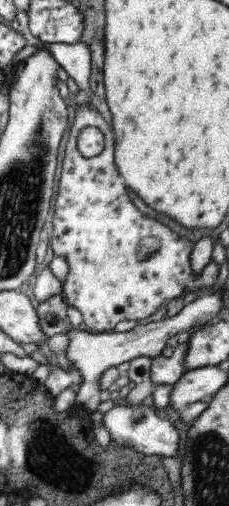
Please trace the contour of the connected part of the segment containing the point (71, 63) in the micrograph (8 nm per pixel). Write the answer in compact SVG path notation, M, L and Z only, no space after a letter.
M38 42L39 52L47 52L67 74L74 78L78 87L87 90L90 76L90 53L85 44L64 44L51 42Z

